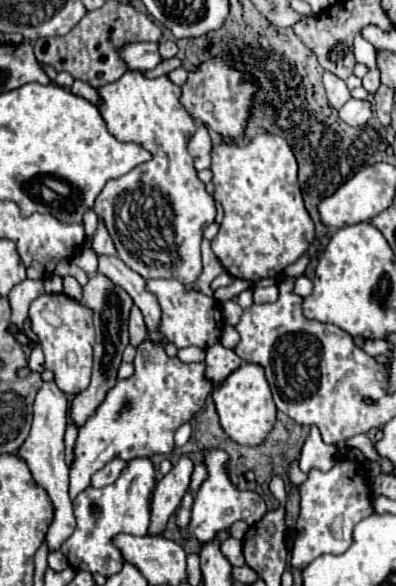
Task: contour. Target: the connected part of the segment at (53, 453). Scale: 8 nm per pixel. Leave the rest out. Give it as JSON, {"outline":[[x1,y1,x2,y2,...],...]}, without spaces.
{"outline":[[54,381,44,383,36,395,34,403,34,423,28,439,18,449,18,457,26,461,34,481,50,495,54,503,54,521,46,533,46,543,50,551,60,549,62,541,70,537,74,531,74,515,72,515,72,501,68,497,68,465,64,461,64,431,68,421,68,399,66,395,54,385]]}

